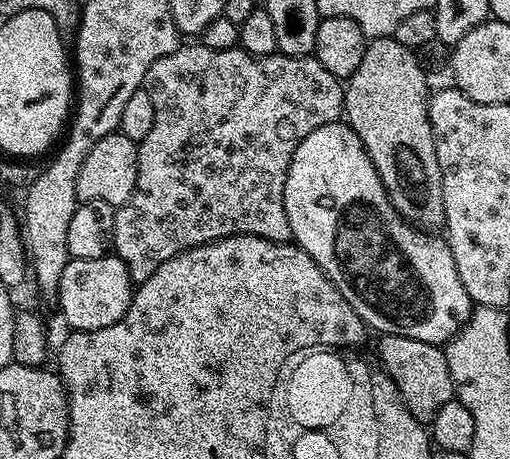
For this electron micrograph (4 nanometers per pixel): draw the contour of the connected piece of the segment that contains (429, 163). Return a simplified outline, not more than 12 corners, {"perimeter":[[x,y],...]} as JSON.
{"perimeter":[[373,39],[344,87],[388,200],[445,226],[415,50]]}

